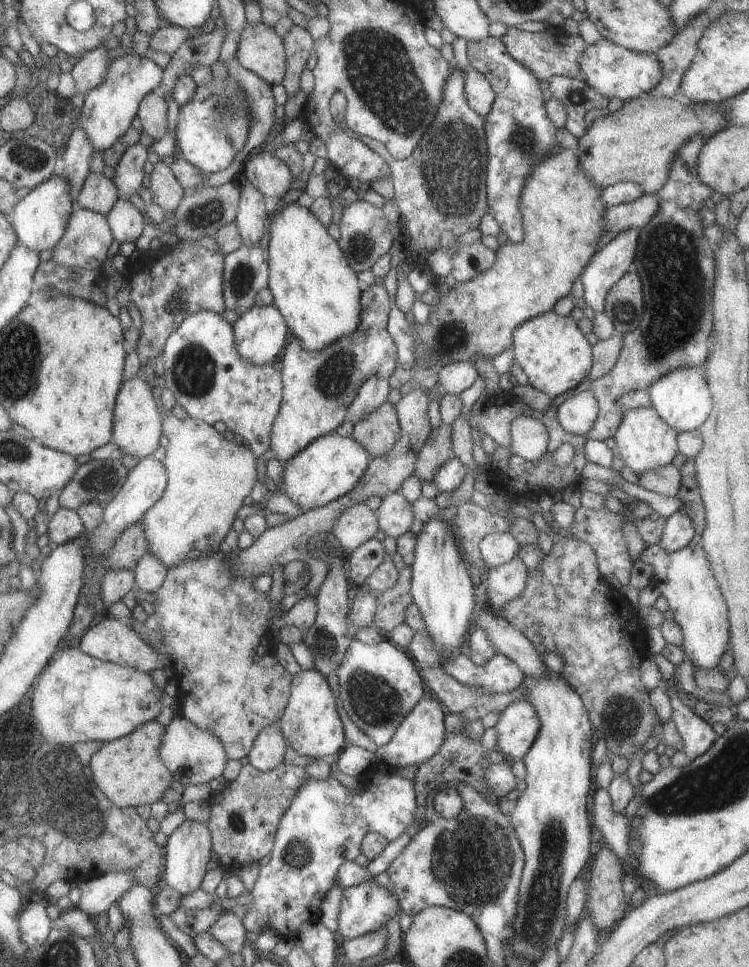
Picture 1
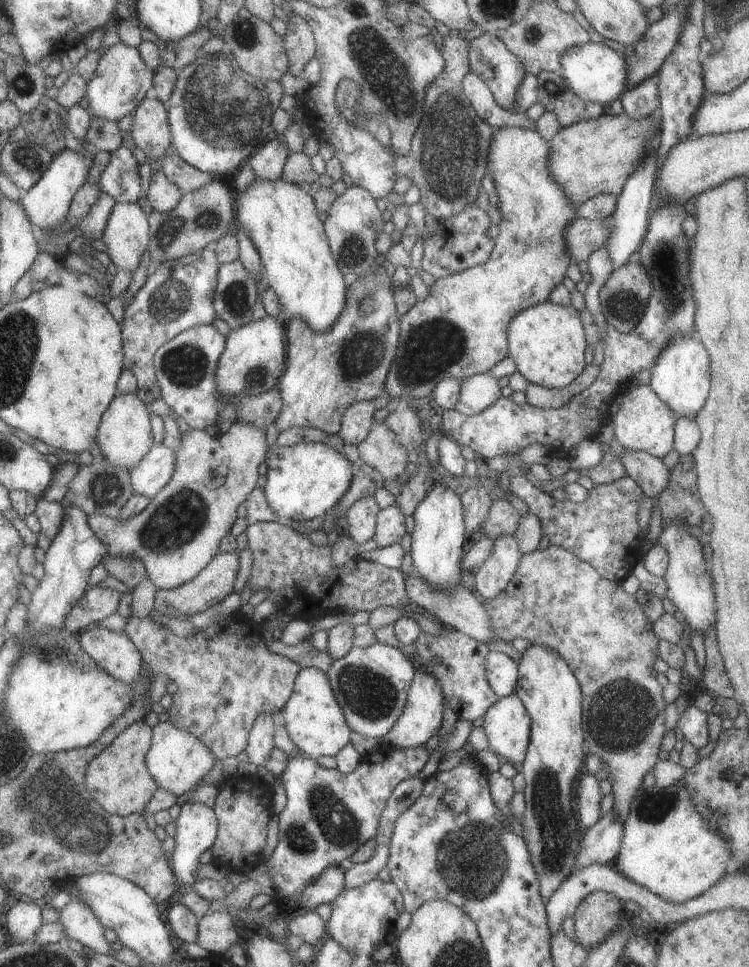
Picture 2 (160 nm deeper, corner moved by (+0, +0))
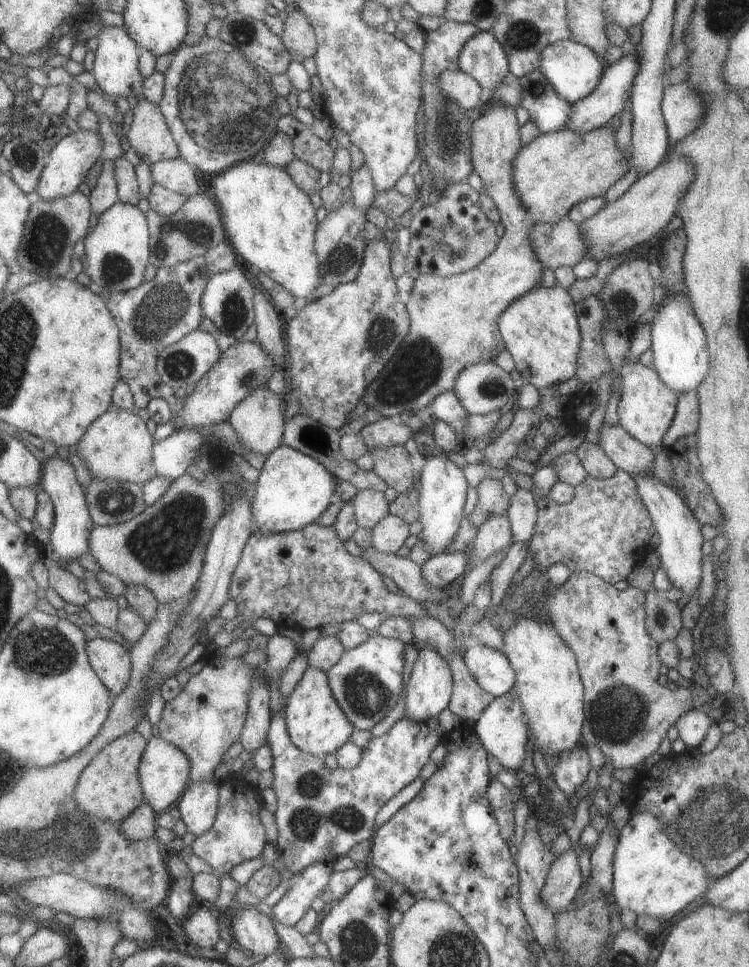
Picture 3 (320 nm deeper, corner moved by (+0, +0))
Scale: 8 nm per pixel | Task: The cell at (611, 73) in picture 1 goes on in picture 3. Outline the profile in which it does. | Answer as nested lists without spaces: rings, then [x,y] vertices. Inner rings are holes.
[[[561,39],[541,49],[537,69],[542,72],[543,78],[553,87],[559,98],[572,103],[595,90],[605,67],[598,59],[598,55],[593,54],[586,46],[571,39]]]

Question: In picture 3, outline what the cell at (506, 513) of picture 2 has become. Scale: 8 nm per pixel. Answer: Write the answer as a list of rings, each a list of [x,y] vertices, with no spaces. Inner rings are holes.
[[[486,477],[476,486],[477,500],[470,512],[470,522],[475,527],[493,515],[506,515],[510,496],[503,491],[501,483],[493,477]]]

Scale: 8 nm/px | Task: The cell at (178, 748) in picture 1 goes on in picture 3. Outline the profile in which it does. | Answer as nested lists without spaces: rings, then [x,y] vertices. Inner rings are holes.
[[[160,734],[148,740],[148,747],[142,758],[140,766],[140,781],[146,796],[145,802],[149,803],[155,812],[160,815],[170,810],[182,799],[182,796],[192,784],[192,764],[190,758],[175,743],[167,742]]]

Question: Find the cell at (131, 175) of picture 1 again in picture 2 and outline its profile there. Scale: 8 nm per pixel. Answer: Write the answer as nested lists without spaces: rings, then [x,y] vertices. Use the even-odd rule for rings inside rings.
[[[119,147],[114,150],[109,166],[100,180],[102,190],[111,194],[118,202],[139,202],[144,194],[139,165],[131,149]]]

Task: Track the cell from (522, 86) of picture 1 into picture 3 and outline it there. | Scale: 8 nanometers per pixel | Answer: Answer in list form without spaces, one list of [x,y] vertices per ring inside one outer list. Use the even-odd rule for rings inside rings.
[[[490,30],[477,31],[459,51],[457,66],[486,91],[492,91],[508,72],[501,45]]]

